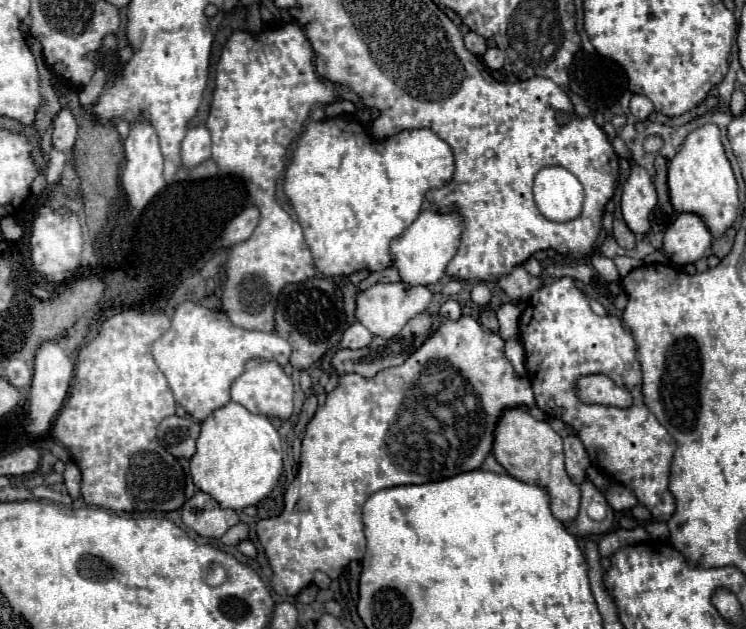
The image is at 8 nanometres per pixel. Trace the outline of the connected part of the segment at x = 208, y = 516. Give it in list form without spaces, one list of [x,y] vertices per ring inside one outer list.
[[[197,492],[193,500],[187,500],[181,508],[183,524],[195,530],[203,538],[221,538],[233,524],[239,522],[235,510],[221,508],[213,496]]]

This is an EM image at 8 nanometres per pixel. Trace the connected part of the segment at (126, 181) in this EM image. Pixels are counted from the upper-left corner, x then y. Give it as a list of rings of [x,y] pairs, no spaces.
[[[137,122],[131,126],[129,136],[125,140],[125,168],[121,174],[121,186],[125,190],[125,196],[129,200],[129,204],[137,210],[143,210],[153,196],[165,188],[165,178],[163,178],[163,156],[159,150],[159,140],[157,140],[157,132],[151,124],[145,122]]]

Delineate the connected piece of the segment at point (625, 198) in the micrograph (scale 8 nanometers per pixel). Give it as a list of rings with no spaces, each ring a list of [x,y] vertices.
[[[635,166],[631,176],[623,186],[621,196],[621,214],[631,232],[647,234],[649,232],[649,212],[657,204],[657,192],[647,170]]]

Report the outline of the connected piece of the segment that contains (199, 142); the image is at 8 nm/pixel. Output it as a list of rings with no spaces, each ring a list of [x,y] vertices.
[[[205,126],[191,128],[181,142],[181,166],[193,168],[211,158],[211,136]]]

